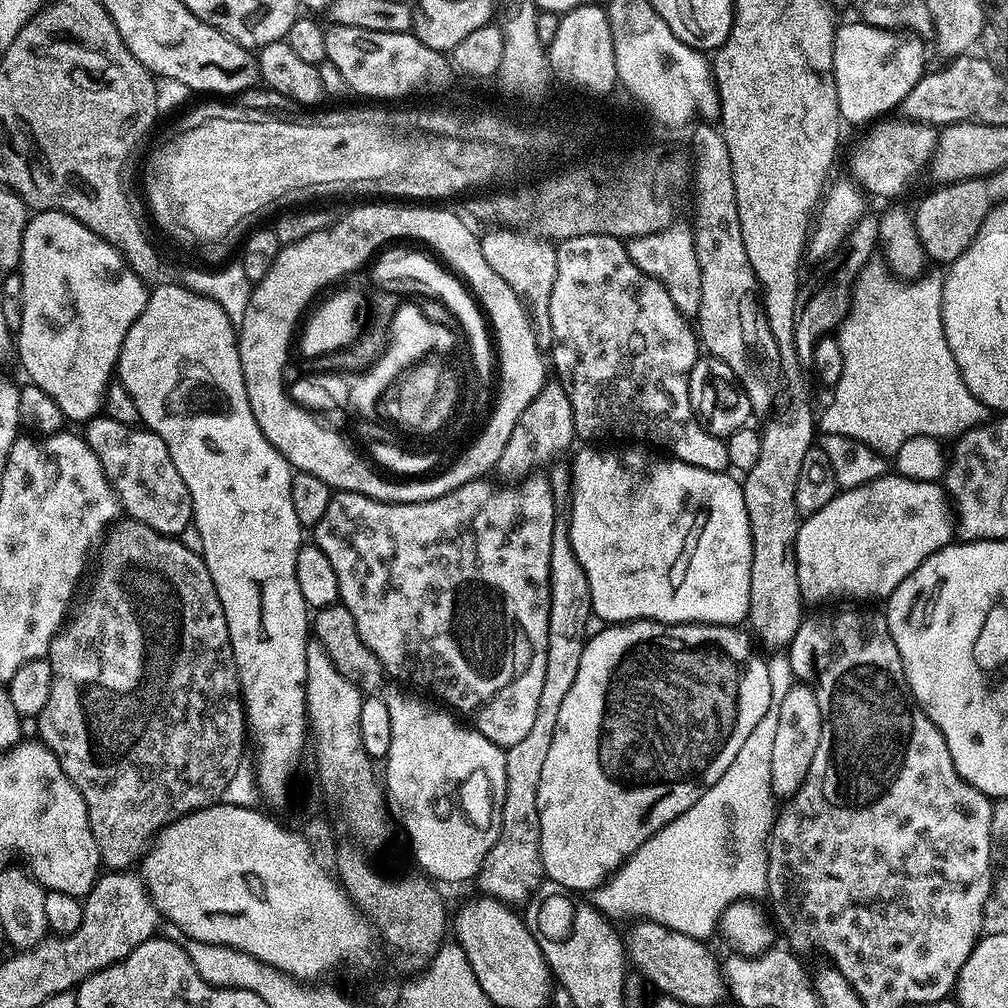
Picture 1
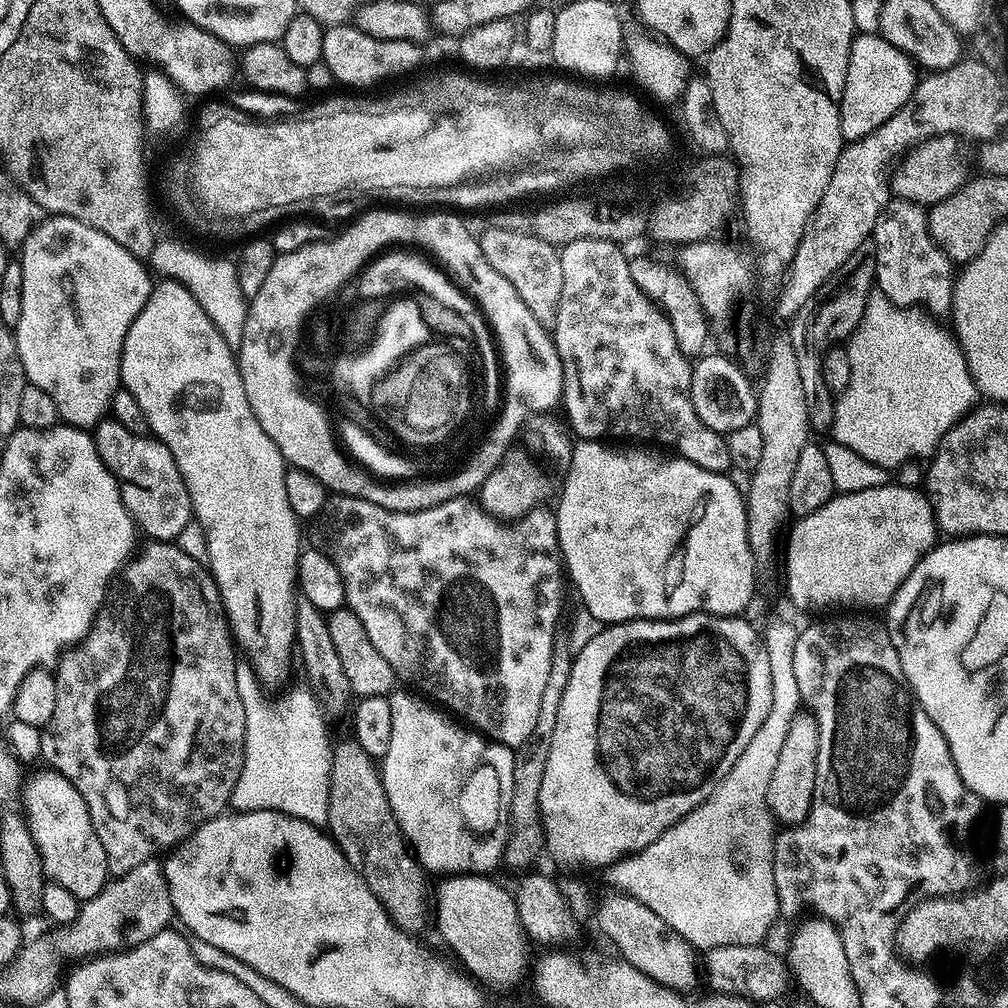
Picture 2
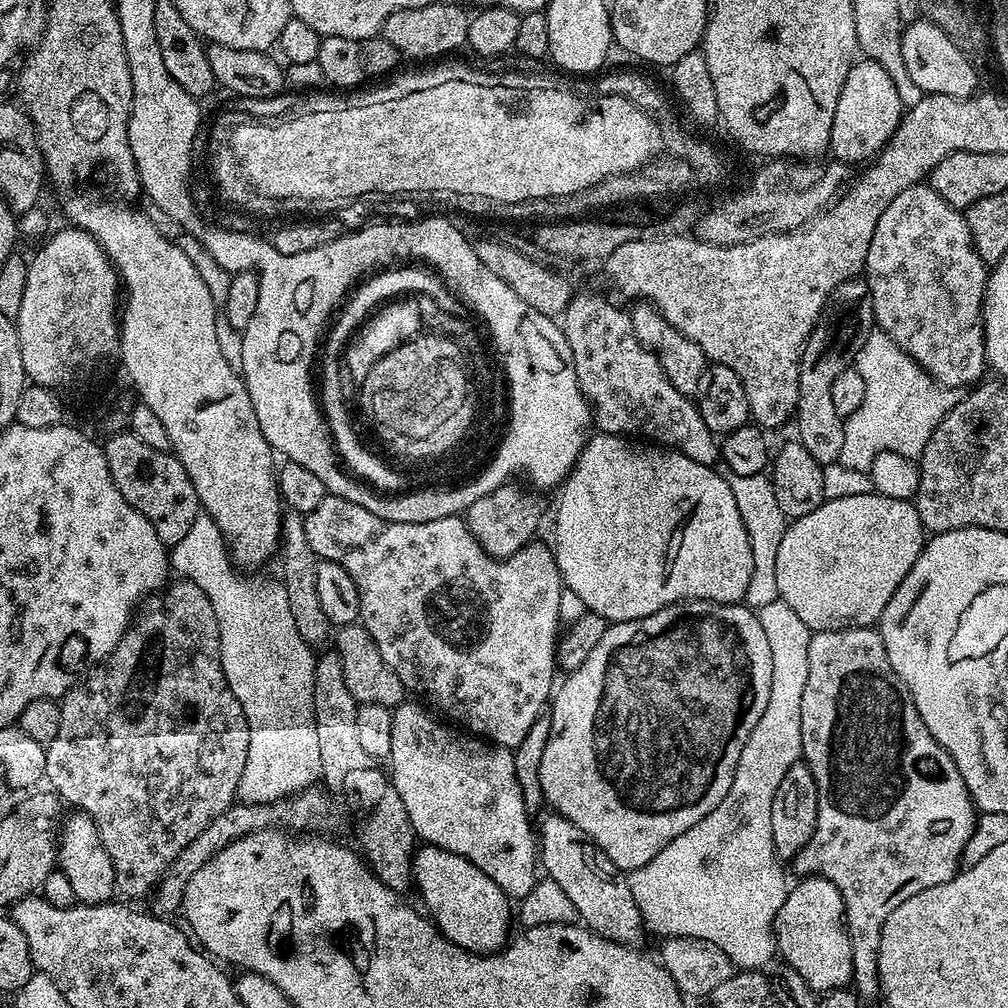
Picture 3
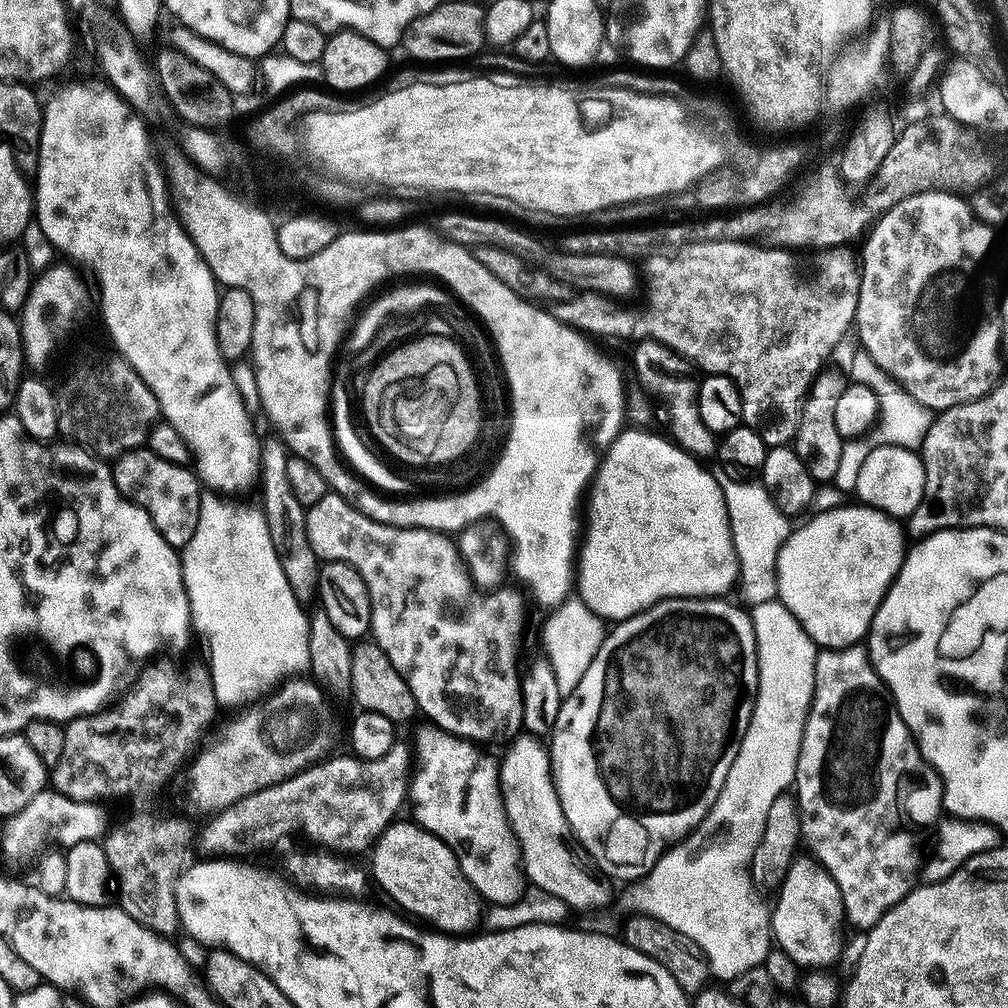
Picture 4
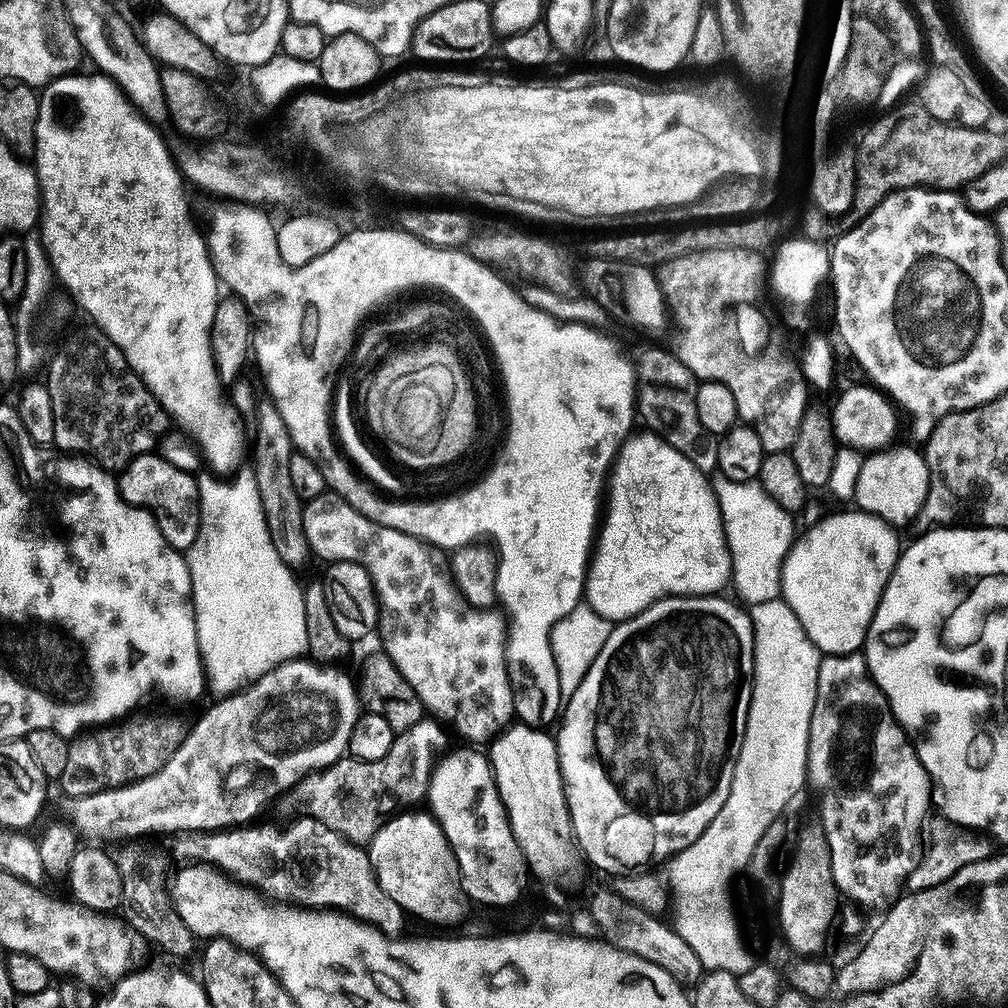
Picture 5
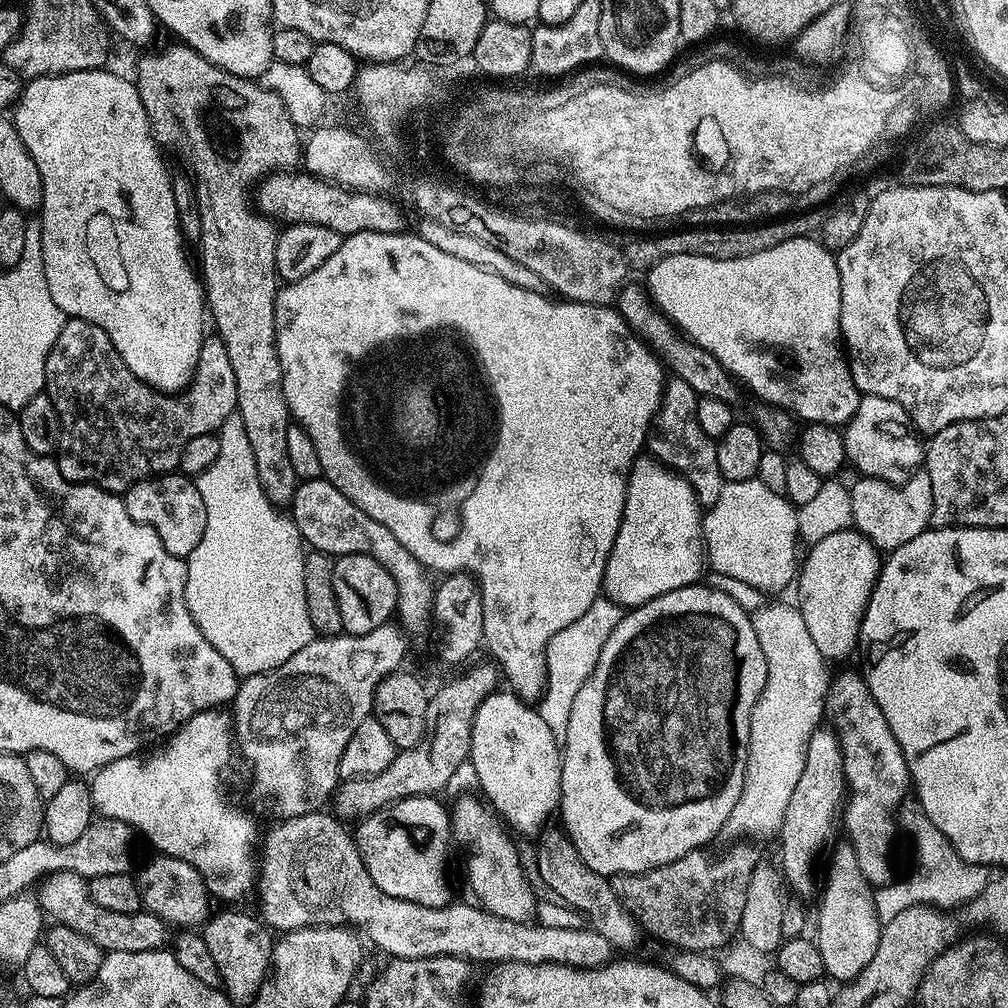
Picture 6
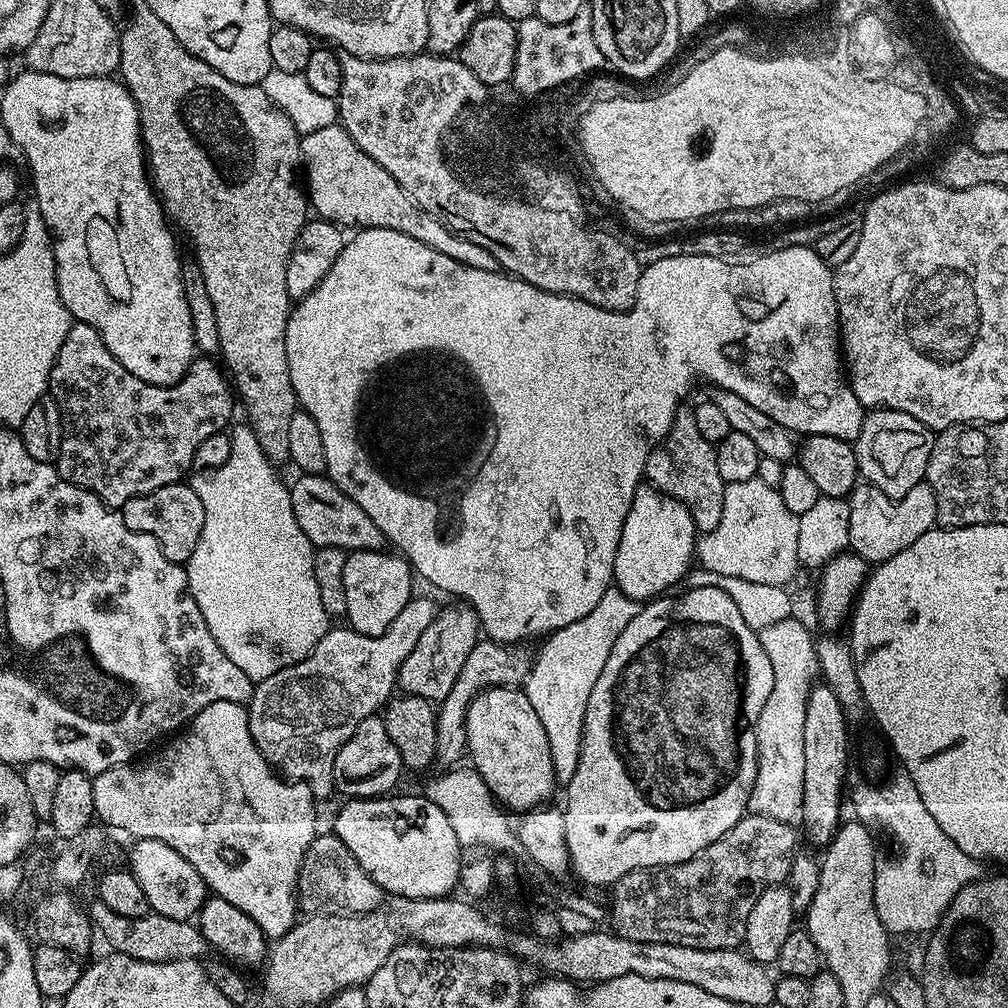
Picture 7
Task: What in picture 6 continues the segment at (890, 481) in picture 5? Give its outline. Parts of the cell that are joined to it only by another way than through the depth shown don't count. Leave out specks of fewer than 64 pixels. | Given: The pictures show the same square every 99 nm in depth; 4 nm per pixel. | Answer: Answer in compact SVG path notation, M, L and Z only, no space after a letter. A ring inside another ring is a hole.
M917 470L910 479L899 485L872 477L859 477L851 485L850 494L855 529L881 551L889 552L905 545L929 527L930 514L933 512L933 490L928 472Z

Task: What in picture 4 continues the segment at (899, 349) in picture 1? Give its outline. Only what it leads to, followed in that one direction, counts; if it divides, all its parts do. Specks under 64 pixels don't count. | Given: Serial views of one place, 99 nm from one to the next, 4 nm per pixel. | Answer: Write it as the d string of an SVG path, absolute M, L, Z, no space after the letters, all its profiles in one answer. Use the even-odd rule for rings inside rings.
M860 350L857 353L857 356L852 360L851 379L857 384L865 384L870 386L870 390L874 390L874 394L878 398L880 415L878 423L867 433L866 438L852 438L842 446L842 459L838 461L838 474L834 483L836 487L841 488L846 494L855 489L859 467L865 461L866 454L871 452L873 445L893 444L906 449L919 449L920 445L924 443L928 427L932 425L934 419L930 409L915 400L907 388L897 384L888 373L883 372L868 357L867 352Z

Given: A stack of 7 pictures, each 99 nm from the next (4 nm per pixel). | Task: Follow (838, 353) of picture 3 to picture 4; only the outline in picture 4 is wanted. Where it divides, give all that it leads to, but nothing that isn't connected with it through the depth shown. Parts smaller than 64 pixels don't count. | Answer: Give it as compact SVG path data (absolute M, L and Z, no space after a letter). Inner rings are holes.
M832 366L821 367L812 379L811 386L808 387L794 441L798 458L802 458L806 470L810 470L812 479L817 482L835 481L838 474L838 461L842 459L842 446L846 443L846 437L838 434L838 426L834 423L834 409L838 397L842 394L842 390L846 390L850 380L845 373L844 377L838 369L828 367Z

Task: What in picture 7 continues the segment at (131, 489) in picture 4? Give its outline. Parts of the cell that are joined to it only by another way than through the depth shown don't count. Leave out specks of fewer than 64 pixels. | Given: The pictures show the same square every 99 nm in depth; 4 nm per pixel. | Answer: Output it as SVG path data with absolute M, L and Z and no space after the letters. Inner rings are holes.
M181 482L162 486L150 494L142 494L138 498L130 498L119 514L126 526L135 532L150 534L162 546L162 554L175 564L187 565L188 559L194 554L194 546L198 546L198 538L204 525L202 498L194 494L191 483Z

